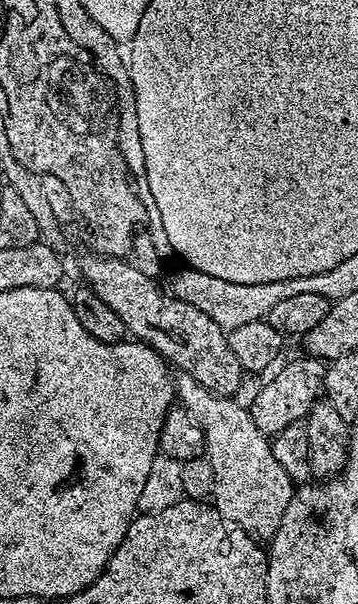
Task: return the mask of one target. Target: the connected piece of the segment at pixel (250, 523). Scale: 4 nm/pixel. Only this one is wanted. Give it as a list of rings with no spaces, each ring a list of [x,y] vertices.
[[[184,373],[177,377],[177,397],[183,400],[182,408],[203,432],[205,456],[213,467],[215,480],[215,512],[234,528],[244,529],[250,537],[271,538],[281,523],[281,515],[285,515],[285,507],[289,507],[293,483],[281,463],[273,459],[268,436],[260,432],[250,412],[244,406],[242,409],[238,400],[218,397]]]

